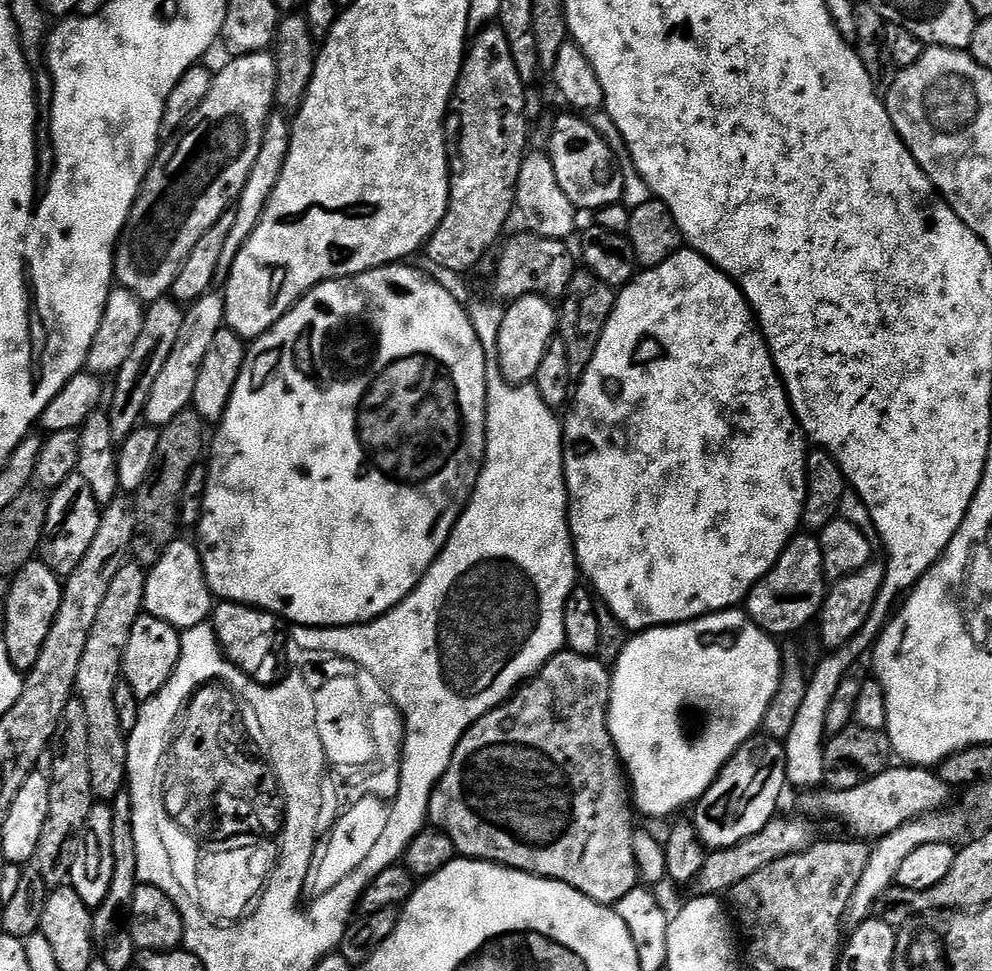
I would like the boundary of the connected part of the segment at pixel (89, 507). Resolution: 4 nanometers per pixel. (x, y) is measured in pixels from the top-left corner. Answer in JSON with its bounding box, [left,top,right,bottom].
[38,474,102,578]

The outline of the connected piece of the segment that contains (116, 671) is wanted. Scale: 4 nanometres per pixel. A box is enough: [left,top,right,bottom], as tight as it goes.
[76,562,148,796]

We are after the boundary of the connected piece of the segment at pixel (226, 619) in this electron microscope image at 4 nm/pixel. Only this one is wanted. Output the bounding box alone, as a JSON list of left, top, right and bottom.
[210,602,290,685]

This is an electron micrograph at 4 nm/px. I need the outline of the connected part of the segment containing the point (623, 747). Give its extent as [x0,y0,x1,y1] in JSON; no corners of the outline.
[608,607,785,816]

